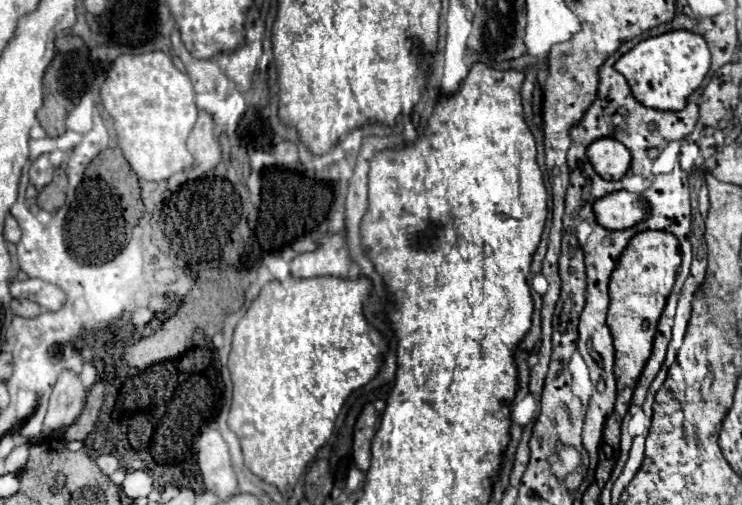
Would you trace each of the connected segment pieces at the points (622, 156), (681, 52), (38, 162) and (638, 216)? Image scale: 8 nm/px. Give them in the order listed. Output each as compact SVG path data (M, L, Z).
M600 137L592 141L586 149L586 155L604 179L622 179L630 167L630 151L612 137Z
M686 29L668 31L640 41L614 63L614 69L626 77L634 97L642 105L662 111L680 111L684 109L688 95L700 87L704 75L708 73L710 51L704 37L698 33Z
M40 155L40 157L36 157L32 161L32 167L30 167L30 183L38 191L52 181L52 175L54 175L54 165L50 163L48 155Z
M626 189L608 193L594 201L592 211L596 215L596 223L606 229L628 229L638 221L648 217L648 203Z

